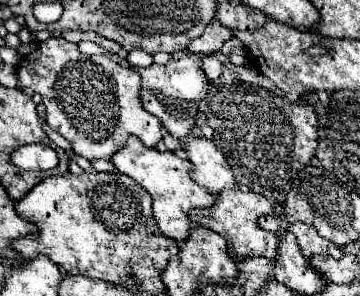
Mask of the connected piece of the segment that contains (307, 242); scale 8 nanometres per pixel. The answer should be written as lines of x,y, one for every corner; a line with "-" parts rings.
296,221
296,223
292,223
292,227
288,227
288,231
296,235
298,245
300,245
300,249
302,249
306,259
312,259
314,255
324,255
324,257
340,259
344,255
344,251
340,247
336,247
334,243
322,239
318,235
318,231
314,227
310,227
310,225
304,225
304,223

